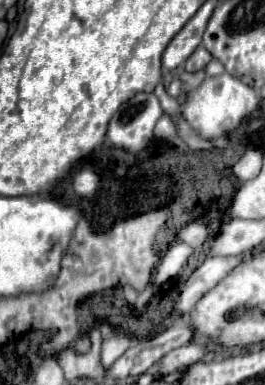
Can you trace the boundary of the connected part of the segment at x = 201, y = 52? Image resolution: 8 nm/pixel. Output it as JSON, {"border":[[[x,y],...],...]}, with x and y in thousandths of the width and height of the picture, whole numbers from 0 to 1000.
{"border":[[[743,122],[736,138],[706,153],[706,164],[698,164],[698,184],[736,190],[736,184],[766,179],[789,158],[796,158],[796,138],[789,138],[774,122]]]}

